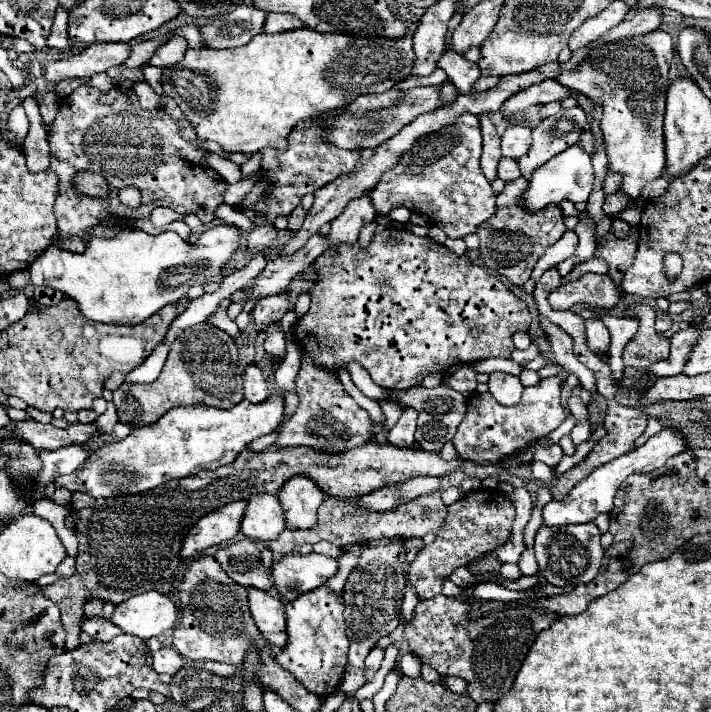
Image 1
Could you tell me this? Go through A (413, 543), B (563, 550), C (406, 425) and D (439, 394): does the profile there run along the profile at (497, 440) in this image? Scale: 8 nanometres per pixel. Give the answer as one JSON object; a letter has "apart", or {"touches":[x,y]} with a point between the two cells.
{"A":"apart","B":"apart","C":"apart","D":{"touches":[461,419]}}

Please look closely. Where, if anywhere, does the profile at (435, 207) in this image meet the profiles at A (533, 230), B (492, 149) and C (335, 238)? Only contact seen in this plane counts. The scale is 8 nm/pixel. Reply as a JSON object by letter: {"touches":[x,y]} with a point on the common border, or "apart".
{"A":{"touches":[483,222]},"B":{"touches":[481,151]},"C":{"touches":[372,203]}}

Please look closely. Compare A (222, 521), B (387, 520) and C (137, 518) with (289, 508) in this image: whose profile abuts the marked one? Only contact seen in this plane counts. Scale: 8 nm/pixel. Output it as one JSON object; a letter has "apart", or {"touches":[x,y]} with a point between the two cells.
{"A":"apart","B":{"touches":[314,524]},"C":{"touches":[306,477]}}

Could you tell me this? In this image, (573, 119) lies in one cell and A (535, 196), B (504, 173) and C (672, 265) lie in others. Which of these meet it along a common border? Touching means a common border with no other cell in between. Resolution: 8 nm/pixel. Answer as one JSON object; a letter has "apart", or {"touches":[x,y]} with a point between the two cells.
{"A":{"touches":[551,158]},"B":{"touches":[518,168]},"C":"apart"}

